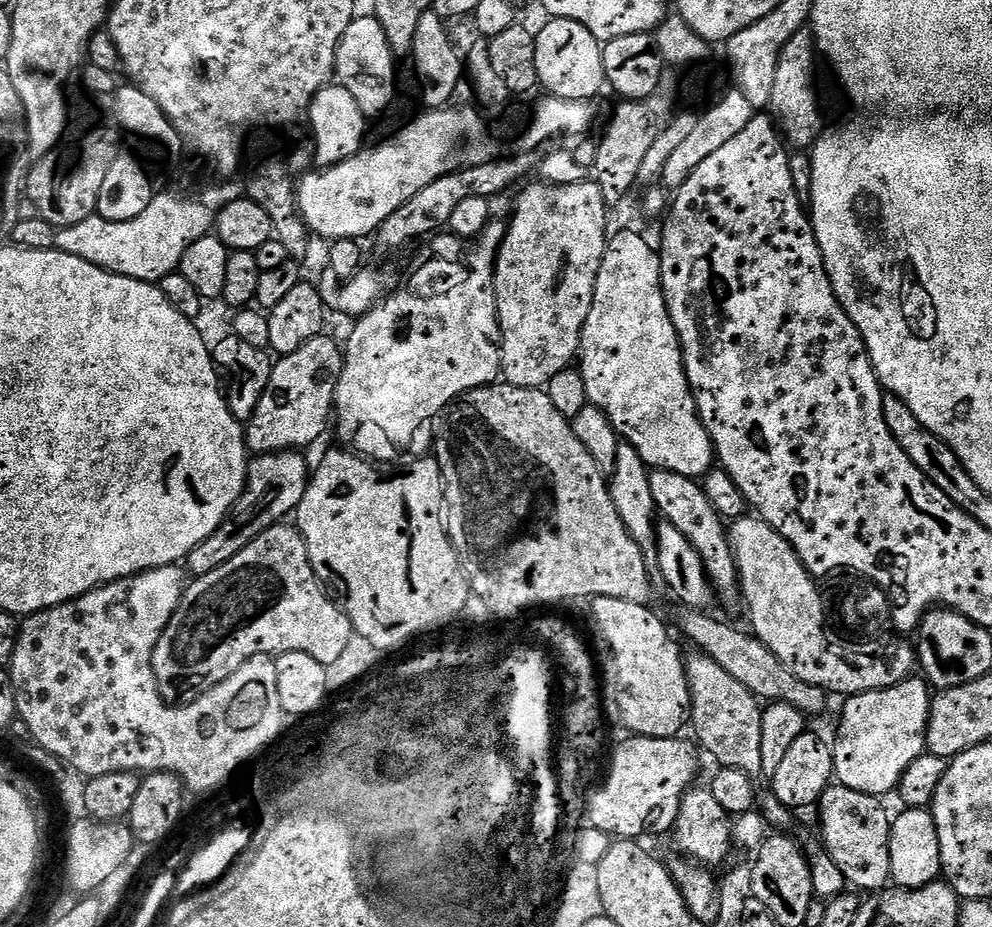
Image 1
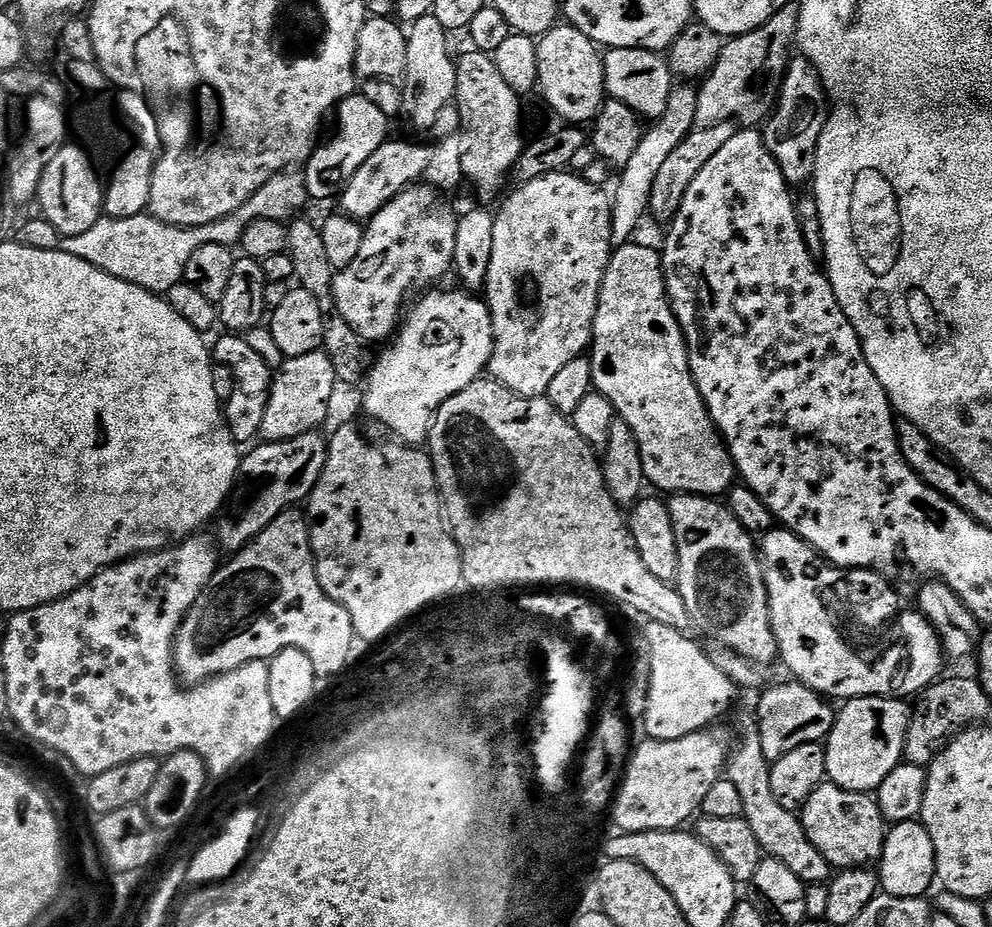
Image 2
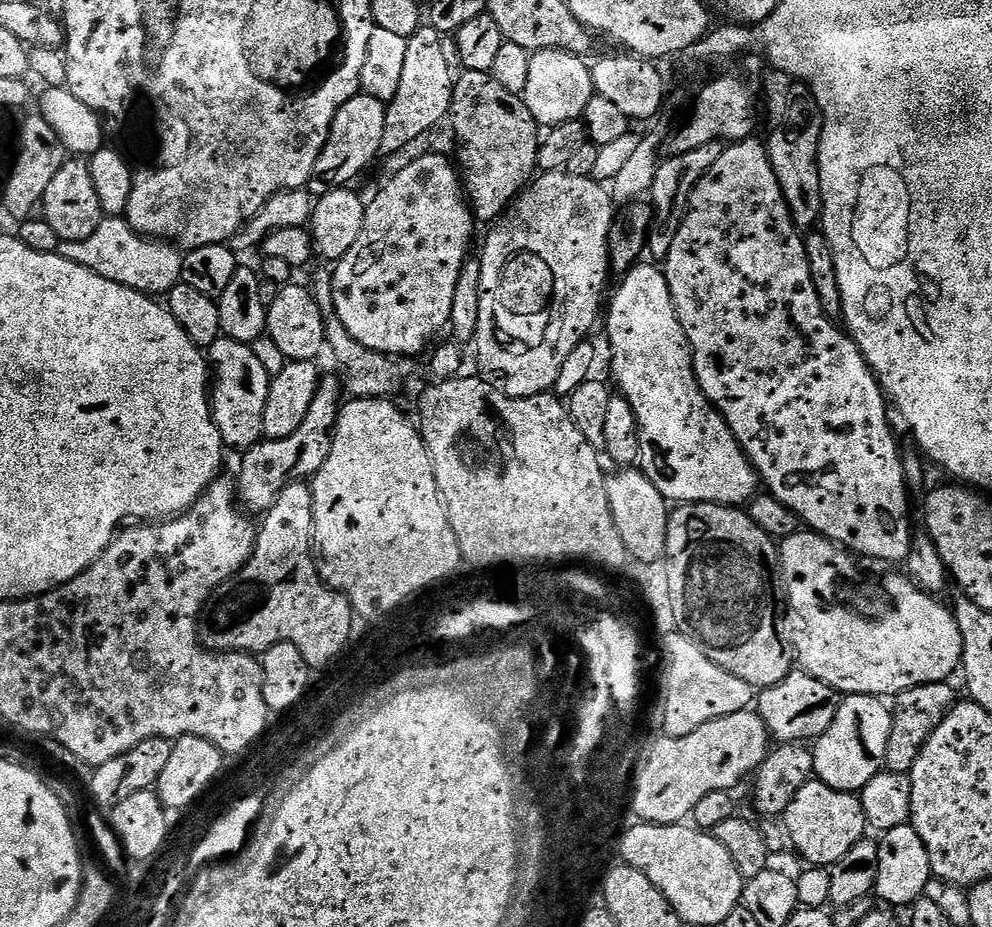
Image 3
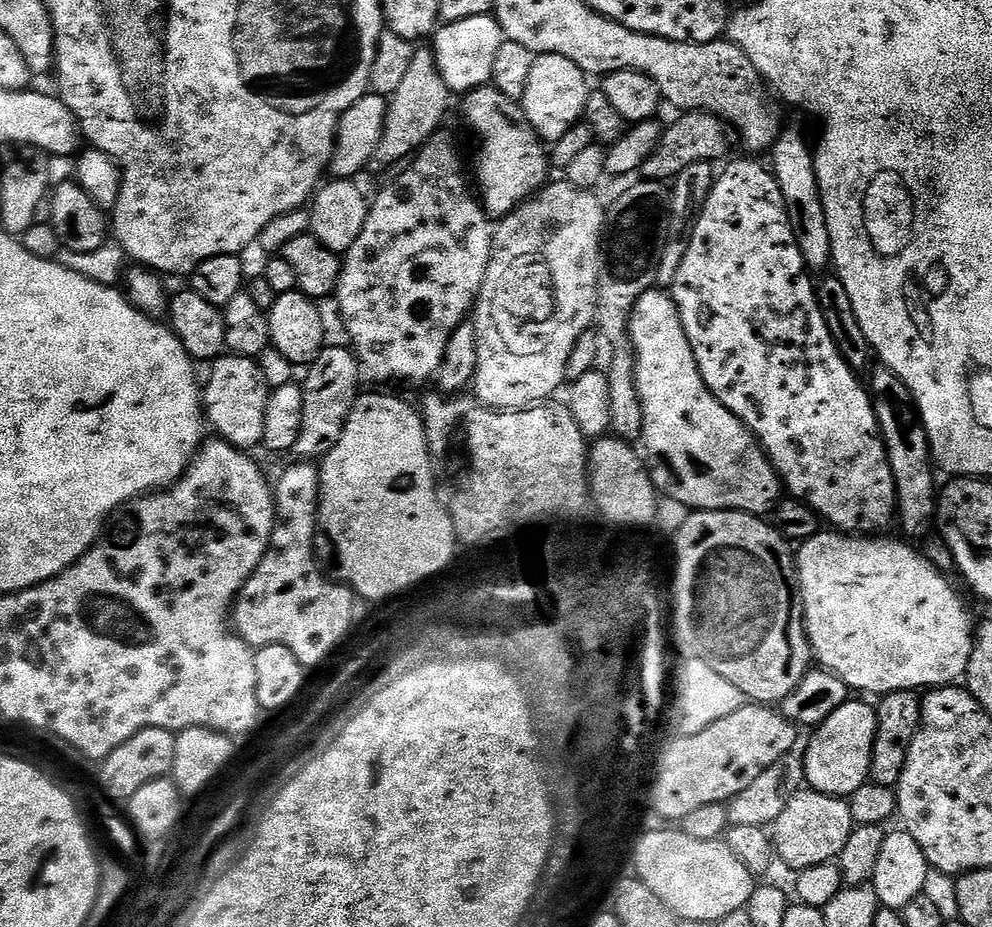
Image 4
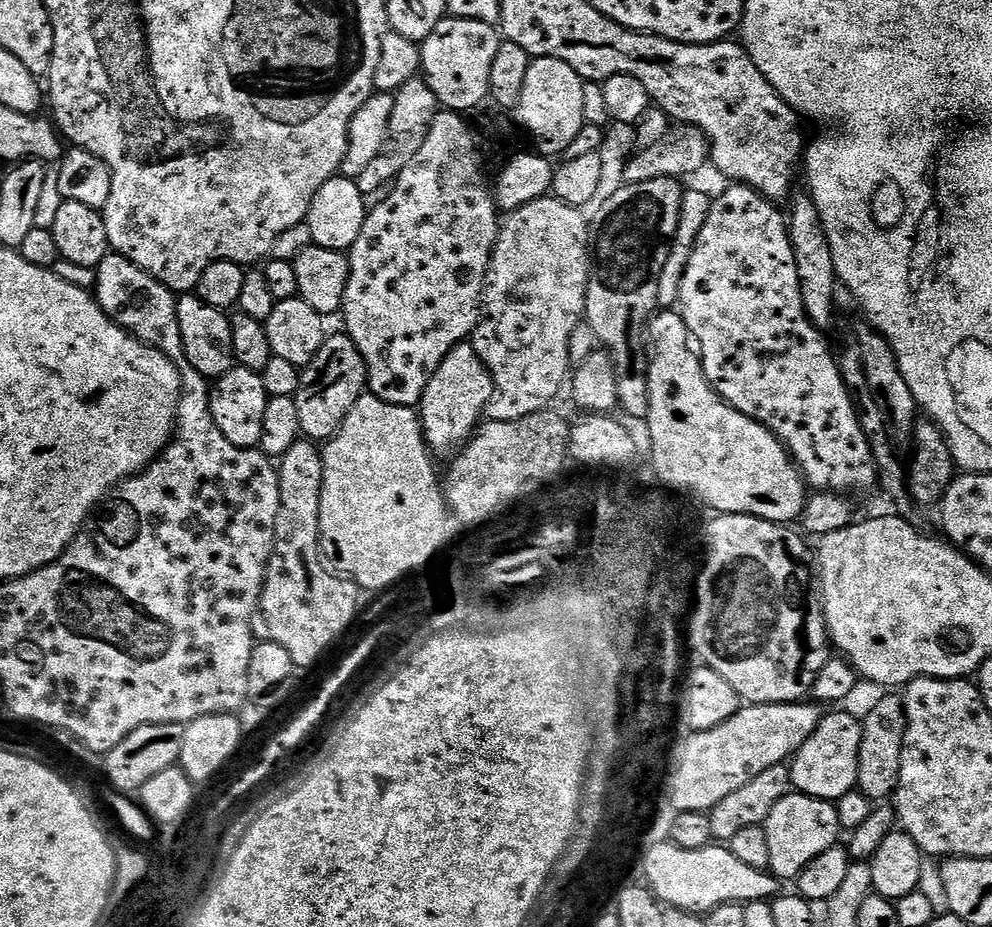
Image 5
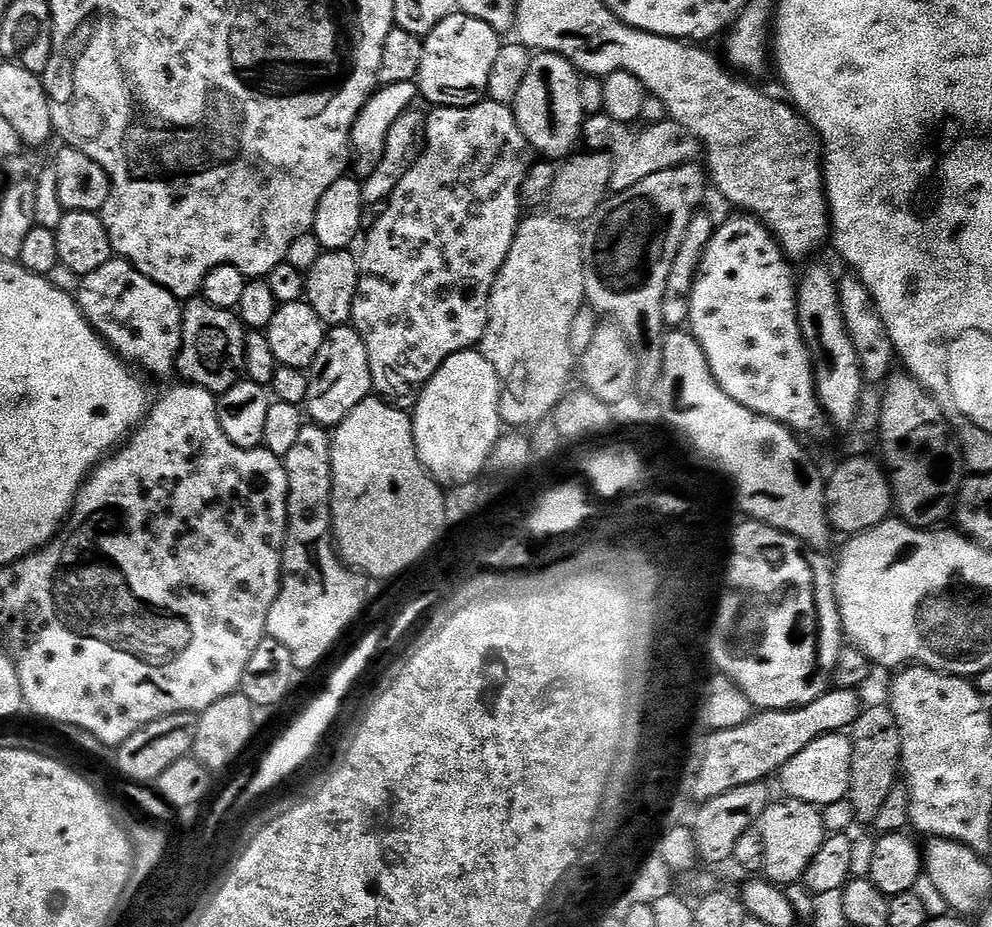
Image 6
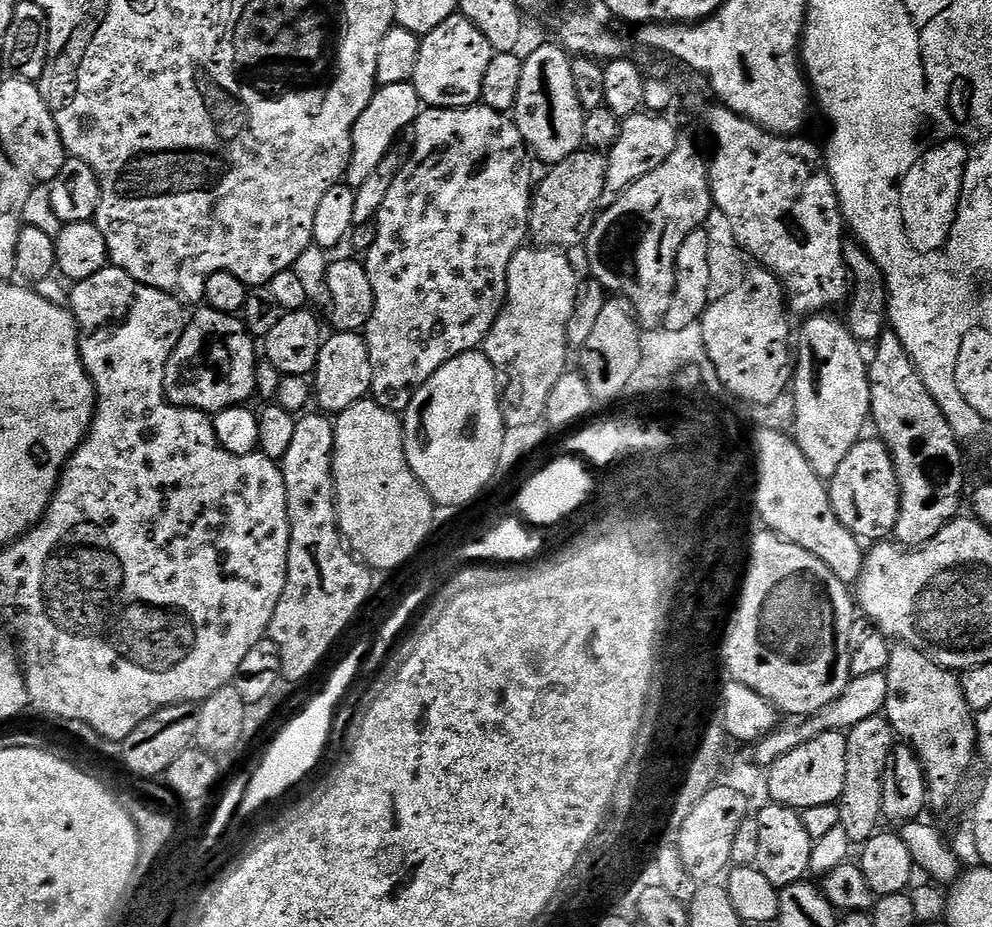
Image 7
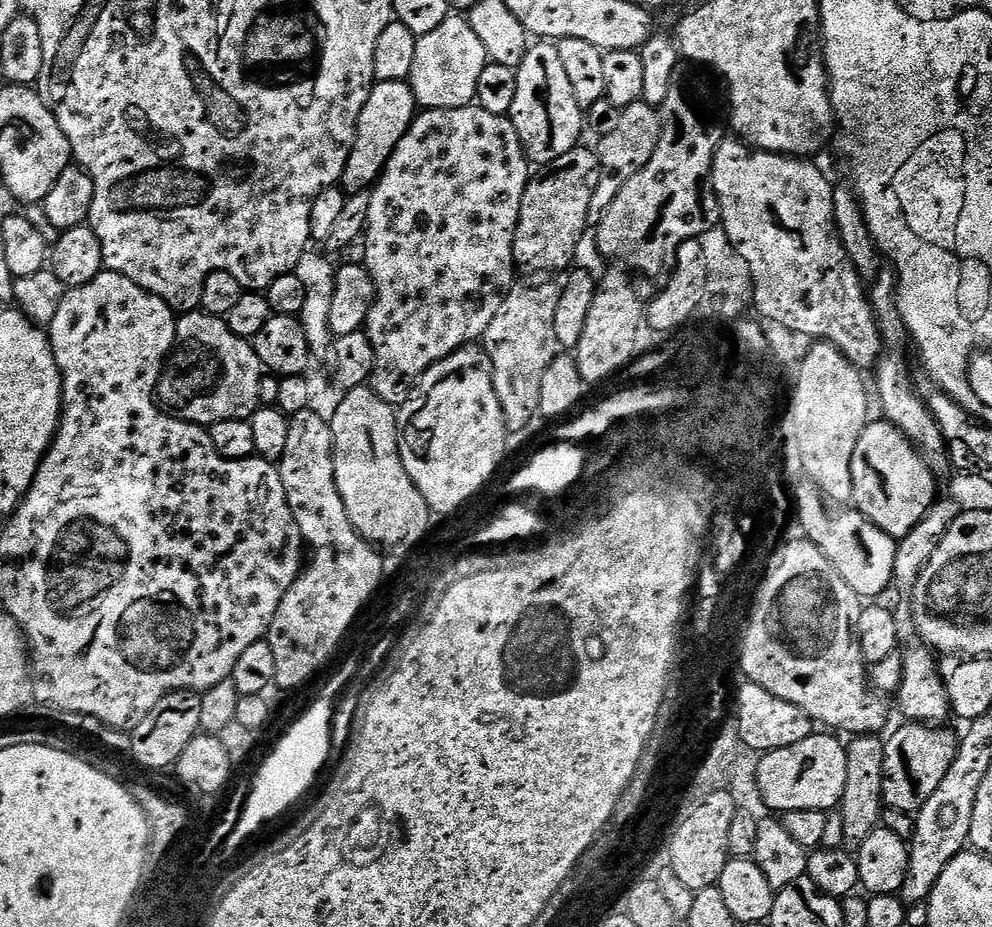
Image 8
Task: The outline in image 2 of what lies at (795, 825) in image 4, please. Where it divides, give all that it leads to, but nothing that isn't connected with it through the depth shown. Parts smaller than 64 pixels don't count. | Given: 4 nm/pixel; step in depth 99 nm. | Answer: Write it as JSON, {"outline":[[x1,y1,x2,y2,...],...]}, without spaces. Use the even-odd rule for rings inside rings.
{"outline":[[825,782,813,789,799,809,798,815,802,826,806,830,806,838,810,838,810,842,814,842,814,850,818,850,818,854,822,854,822,858,826,858,826,862,832,865,833,869,867,868,879,861,884,849,886,822,882,818,879,806,876,804,875,795,842,790,834,783]]}

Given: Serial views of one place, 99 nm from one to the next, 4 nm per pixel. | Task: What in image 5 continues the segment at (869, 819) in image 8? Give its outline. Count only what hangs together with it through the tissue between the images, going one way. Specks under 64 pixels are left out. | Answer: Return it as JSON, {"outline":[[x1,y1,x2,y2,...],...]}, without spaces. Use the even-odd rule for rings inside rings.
{"outline":[[899,695,884,696,865,716,860,726,862,744,858,746,858,778,856,788,873,802,884,802,896,791,902,766,902,746,906,734,904,702]]}

